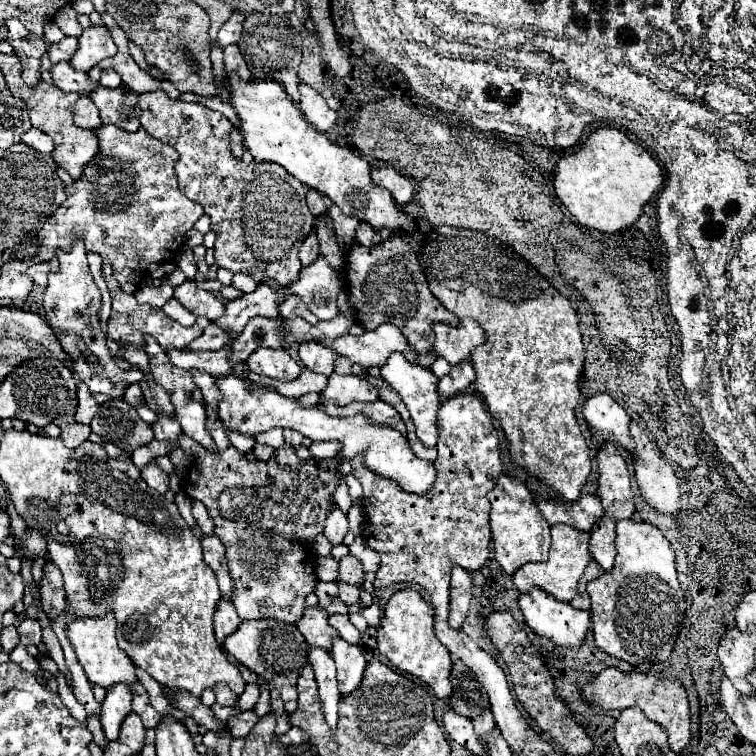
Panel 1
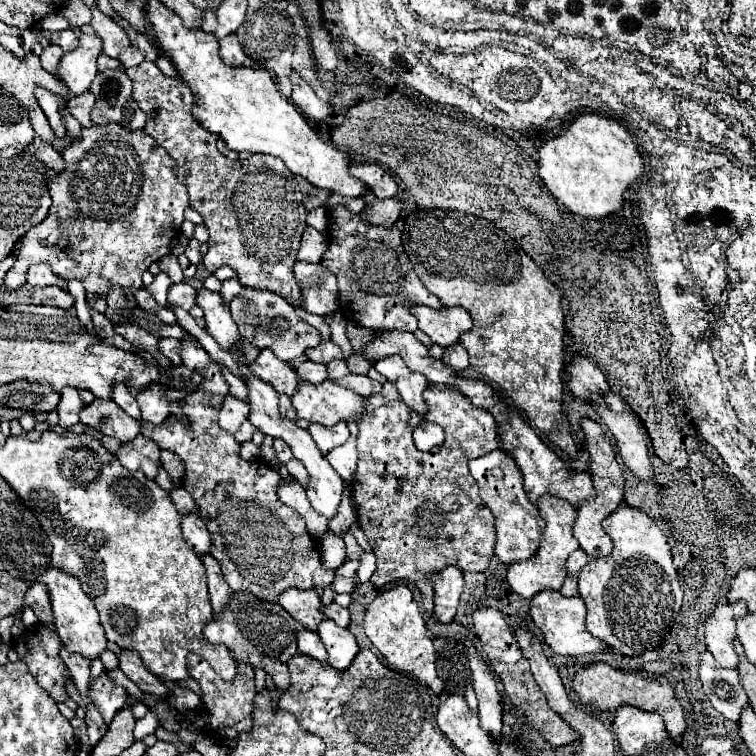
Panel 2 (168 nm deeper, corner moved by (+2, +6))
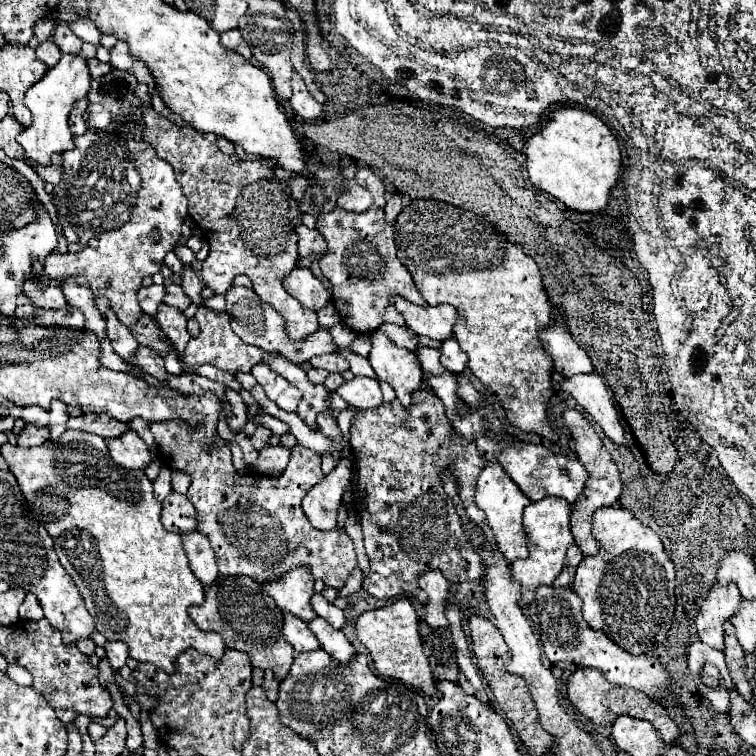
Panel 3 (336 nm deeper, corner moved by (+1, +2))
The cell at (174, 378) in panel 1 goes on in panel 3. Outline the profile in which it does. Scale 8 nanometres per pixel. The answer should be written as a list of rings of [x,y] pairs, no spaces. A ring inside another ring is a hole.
[[[112,311],[106,313],[106,333],[108,333],[108,339],[112,343],[112,349],[122,357],[130,357],[138,345],[136,345],[136,339],[130,335],[130,329],[120,325],[120,321],[116,319],[116,315]]]

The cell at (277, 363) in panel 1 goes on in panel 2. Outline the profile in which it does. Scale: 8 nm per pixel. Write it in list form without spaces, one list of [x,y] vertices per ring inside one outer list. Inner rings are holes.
[[[263,349],[259,351],[257,359],[249,365],[251,371],[267,381],[269,385],[275,387],[277,393],[287,393],[287,395],[293,395],[297,391],[297,375],[295,375],[295,369],[289,365],[289,363],[283,363],[279,361],[271,349]]]

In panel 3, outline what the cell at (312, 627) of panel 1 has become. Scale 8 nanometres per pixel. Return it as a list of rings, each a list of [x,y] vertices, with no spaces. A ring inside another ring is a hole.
[[[296,567],[288,573],[284,573],[278,581],[264,583],[264,591],[276,601],[276,605],[282,611],[288,611],[304,621],[310,621],[316,617],[314,609],[310,607],[312,597],[312,573],[308,567]]]

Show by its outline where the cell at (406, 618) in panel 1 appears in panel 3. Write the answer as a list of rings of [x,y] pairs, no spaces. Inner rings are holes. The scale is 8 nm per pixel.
[[[400,597],[392,605],[386,605],[382,609],[362,613],[356,621],[356,635],[360,643],[370,651],[374,669],[380,677],[400,679],[422,695],[437,693],[435,679],[430,675],[428,657],[422,651],[422,641],[418,635],[418,617],[406,597]]]

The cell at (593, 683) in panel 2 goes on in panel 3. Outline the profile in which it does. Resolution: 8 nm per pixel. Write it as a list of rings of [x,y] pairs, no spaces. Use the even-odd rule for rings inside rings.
[[[578,667],[568,677],[568,699],[584,717],[588,717],[596,725],[612,725],[616,721],[616,717],[630,715],[630,717],[636,717],[636,719],[650,721],[654,725],[654,729],[658,731],[658,735],[666,743],[672,743],[680,733],[678,725],[670,719],[664,705],[656,705],[656,701],[652,701],[646,693],[640,693],[636,689],[614,689],[612,685],[608,685],[608,681],[604,681],[604,675],[598,669]]]

